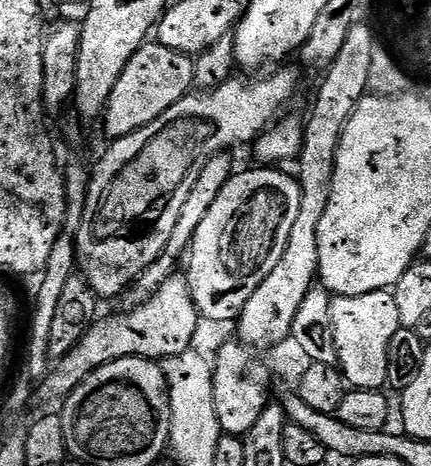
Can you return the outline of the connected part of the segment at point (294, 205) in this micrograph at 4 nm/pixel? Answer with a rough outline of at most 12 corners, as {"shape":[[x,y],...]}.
{"shape":[[235,173],[184,270],[199,315],[233,323],[276,268],[297,177]]}

